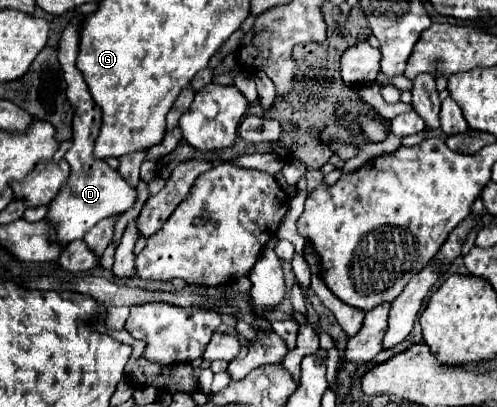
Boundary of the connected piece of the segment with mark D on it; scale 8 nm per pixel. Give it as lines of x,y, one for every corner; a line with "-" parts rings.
79,18
71,22
71,26
65,28
63,38
59,42
59,62
65,74
67,82
67,98
75,110
73,118
73,146
67,150
65,160
71,166
71,178
61,188
59,196
49,204
49,214
45,220
51,220
57,224
57,238
63,244
69,244
71,240
83,238
83,234
93,228
99,220
115,214
115,212
127,212
137,202
137,188
129,186
123,176
117,174
105,160
95,160
93,148
95,138
101,128
101,108
95,104
95,100
89,94
89,88
81,76
81,72
75,66
79,50

